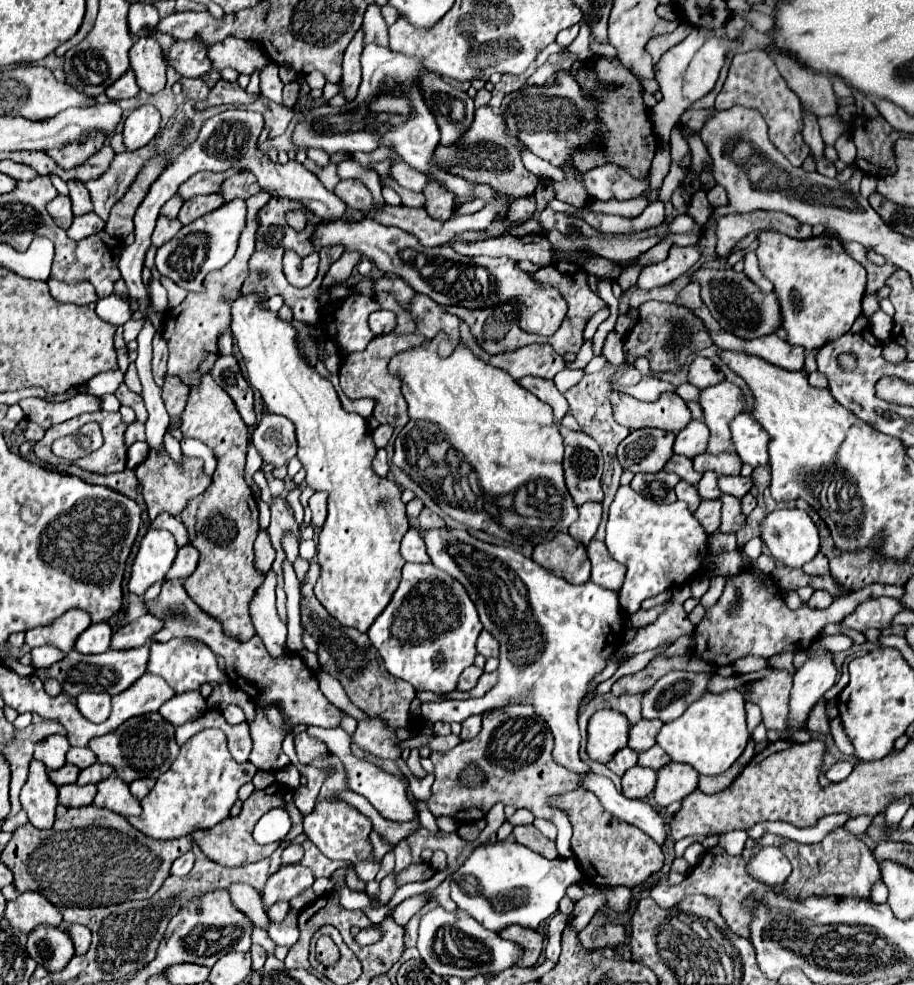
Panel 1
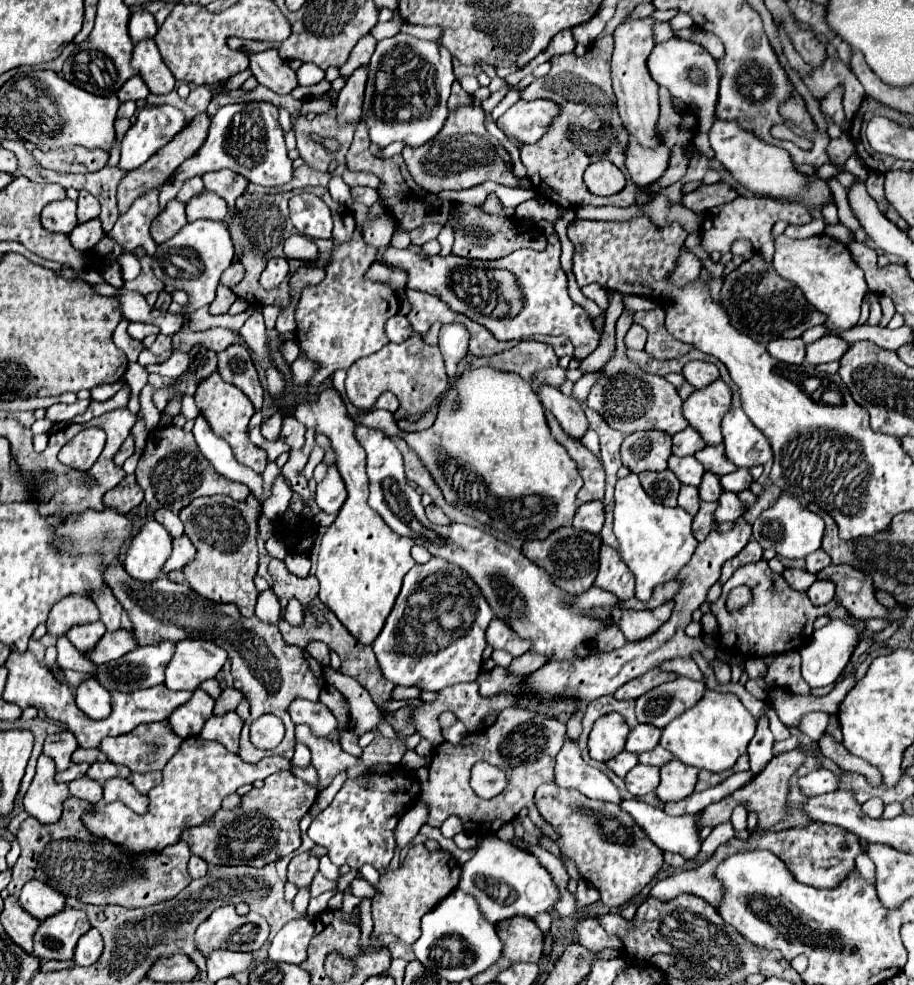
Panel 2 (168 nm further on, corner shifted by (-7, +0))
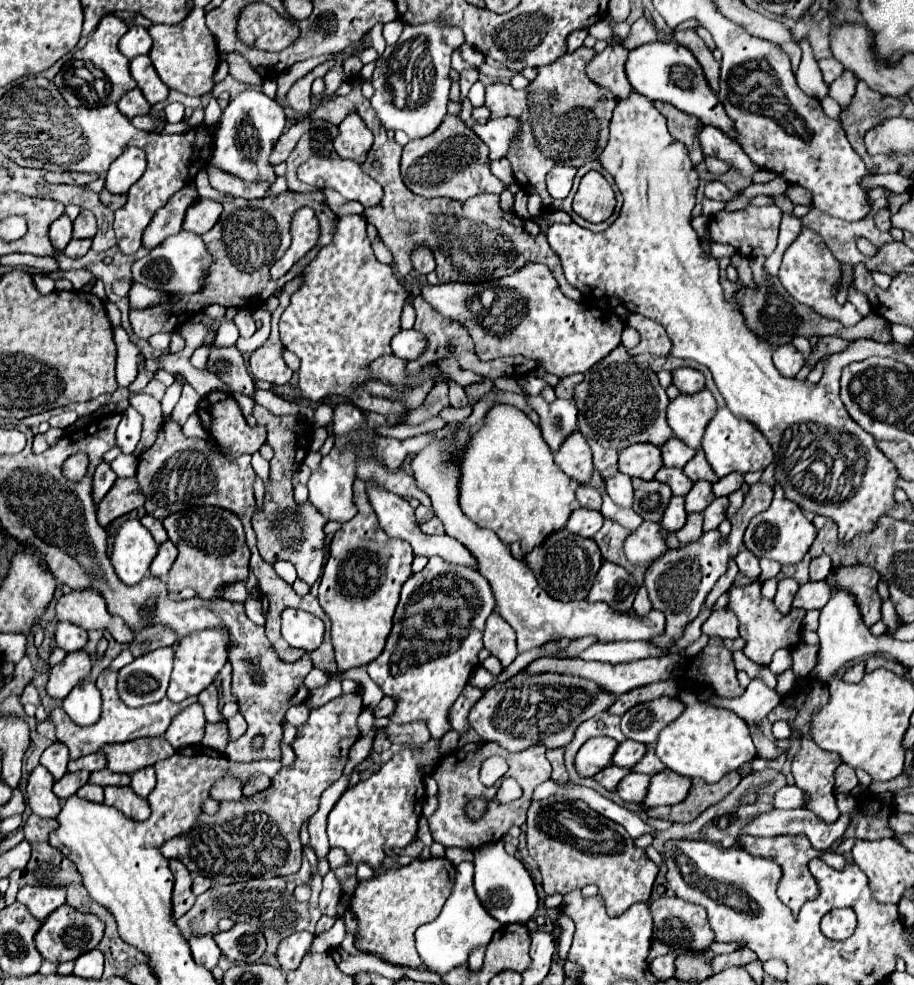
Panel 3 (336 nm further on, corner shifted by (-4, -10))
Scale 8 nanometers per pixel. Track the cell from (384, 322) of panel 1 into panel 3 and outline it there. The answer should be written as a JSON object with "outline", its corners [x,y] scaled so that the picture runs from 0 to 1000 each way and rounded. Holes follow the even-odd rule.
{"outline":[[[452,333],[439,335],[434,341],[430,341],[428,353],[430,353],[432,361],[437,361],[441,365],[454,365],[465,353],[465,343],[461,341],[461,337],[456,337]]]}

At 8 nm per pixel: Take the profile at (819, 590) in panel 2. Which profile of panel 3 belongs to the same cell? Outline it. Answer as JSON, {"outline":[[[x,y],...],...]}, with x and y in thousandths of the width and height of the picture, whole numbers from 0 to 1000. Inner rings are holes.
{"outline":[[[898,589],[898,591],[883,591],[874,597],[870,609],[868,609],[868,615],[870,617],[881,617],[881,619],[889,619],[889,617],[900,617],[911,605],[911,599],[909,595]]]}

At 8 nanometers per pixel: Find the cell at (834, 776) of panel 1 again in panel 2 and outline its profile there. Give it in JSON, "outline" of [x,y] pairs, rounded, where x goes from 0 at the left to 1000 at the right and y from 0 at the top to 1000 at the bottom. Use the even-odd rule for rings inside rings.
{"outline":[[[897,780],[897,782],[891,782],[891,784],[882,786],[880,790],[875,790],[873,800],[877,802],[880,808],[895,808],[895,806],[917,802],[917,790],[908,782]]]}

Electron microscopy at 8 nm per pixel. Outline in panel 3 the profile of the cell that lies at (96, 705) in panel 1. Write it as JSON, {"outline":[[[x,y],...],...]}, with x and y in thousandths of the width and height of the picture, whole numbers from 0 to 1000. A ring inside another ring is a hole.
{"outline":[[[84,694],[69,711],[69,721],[86,737],[100,737],[111,727],[111,705],[104,694]]]}

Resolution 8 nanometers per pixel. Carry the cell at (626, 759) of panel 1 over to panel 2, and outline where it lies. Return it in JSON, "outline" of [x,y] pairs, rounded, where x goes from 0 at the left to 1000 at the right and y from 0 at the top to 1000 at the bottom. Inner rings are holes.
{"outline":[[[681,763],[681,765],[676,765],[674,770],[665,772],[663,776],[665,776],[665,780],[667,780],[674,788],[683,790],[683,788],[698,776],[698,768],[696,768],[696,765],[689,765],[689,763]]]}

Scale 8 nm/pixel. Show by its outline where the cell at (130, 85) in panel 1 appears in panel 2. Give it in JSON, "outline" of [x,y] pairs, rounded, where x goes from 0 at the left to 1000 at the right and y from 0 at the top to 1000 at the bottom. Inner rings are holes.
{"outline":[[[147,77],[142,79],[129,93],[129,99],[131,104],[140,104],[140,102],[158,102],[160,97],[164,95],[162,87],[158,85],[158,81],[153,77]]]}

